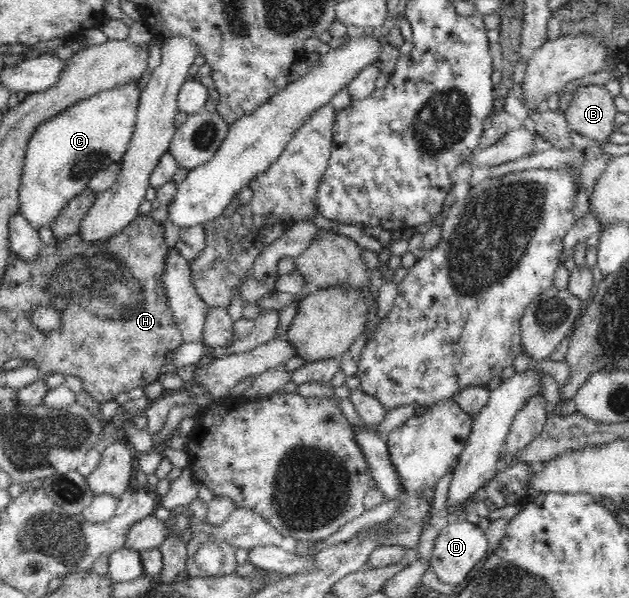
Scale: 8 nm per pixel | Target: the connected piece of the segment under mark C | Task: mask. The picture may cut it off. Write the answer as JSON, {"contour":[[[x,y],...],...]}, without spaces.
{"contour":[[[139,80],[110,91],[103,91],[65,108],[65,111],[43,122],[37,131],[33,132],[24,157],[18,197],[18,211],[31,224],[31,227],[35,230],[40,230],[42,227],[51,229],[52,224],[57,220],[57,215],[63,211],[63,207],[69,203],[69,200],[86,190],[92,177],[102,172],[110,163],[123,159],[135,131],[142,91],[139,88]]]}

